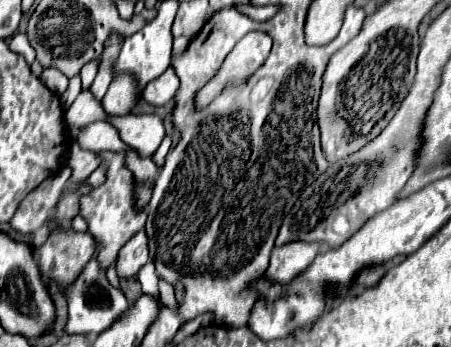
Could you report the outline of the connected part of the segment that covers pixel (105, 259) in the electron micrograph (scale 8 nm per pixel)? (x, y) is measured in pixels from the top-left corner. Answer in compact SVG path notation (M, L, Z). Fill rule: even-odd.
M99 153L103 165L107 167L107 181L101 187L95 187L89 195L81 199L81 217L89 225L89 233L99 243L97 261L101 269L109 269L117 257L117 251L145 225L145 211L135 211L133 201L133 173L123 163L123 153Z

